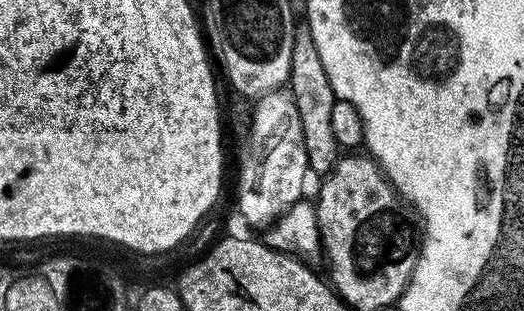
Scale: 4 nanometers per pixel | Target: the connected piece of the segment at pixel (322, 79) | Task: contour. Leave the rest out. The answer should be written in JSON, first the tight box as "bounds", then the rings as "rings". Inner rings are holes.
{"bounds":[289,24,341,176],"rings":[[[306,24],[300,25],[295,31],[289,93],[297,104],[297,116],[301,120],[301,136],[305,136],[305,152],[310,173],[326,176],[341,157],[339,141],[337,136],[333,136],[333,104],[337,99],[333,84],[329,84],[325,64],[321,64],[317,44],[313,44],[311,30]]]}

